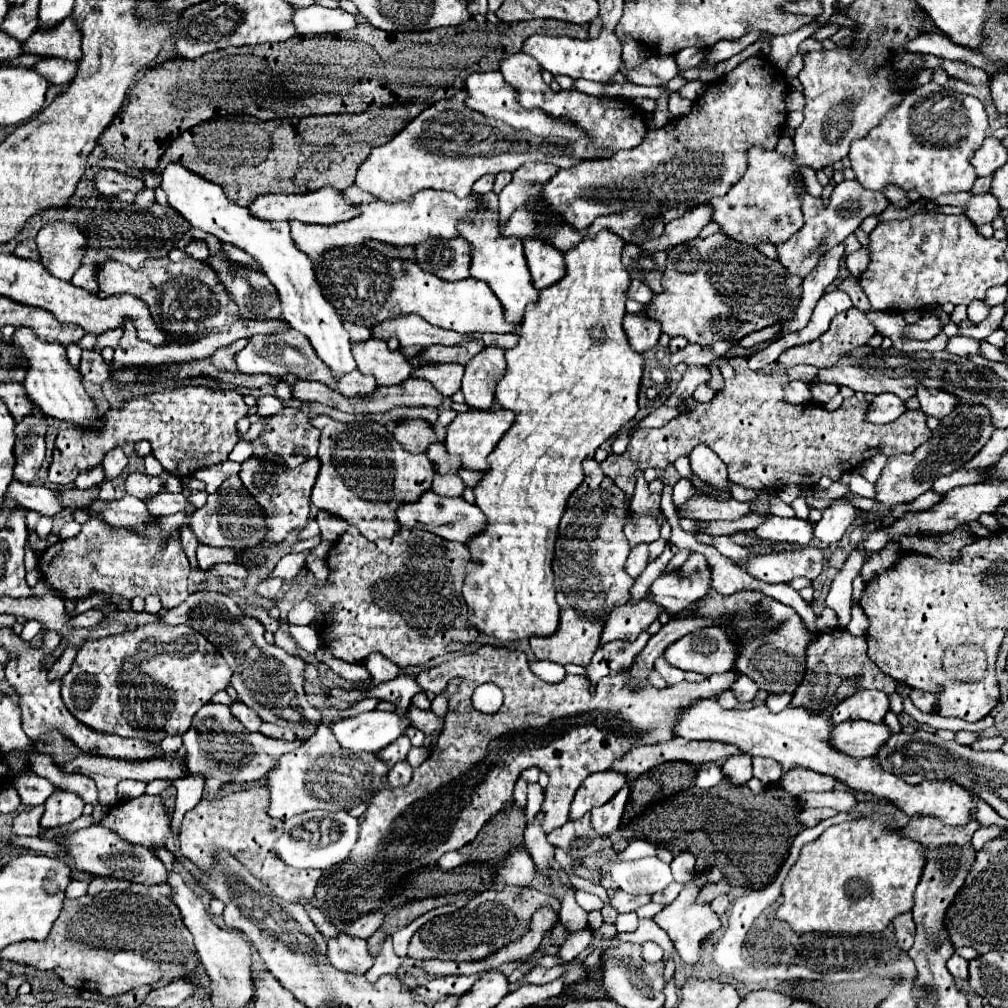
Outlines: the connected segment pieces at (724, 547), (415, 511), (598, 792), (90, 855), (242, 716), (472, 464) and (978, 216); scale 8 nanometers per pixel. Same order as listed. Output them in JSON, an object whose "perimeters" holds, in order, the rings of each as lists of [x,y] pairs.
{"perimeters":[[[[717,537],[711,545],[713,545],[719,553],[723,553],[725,557],[729,557],[729,559],[737,559],[737,563],[743,561],[743,565],[747,563],[747,557],[751,557],[751,551],[749,551],[747,547],[737,545],[737,543],[731,541],[729,537]]],[[[427,491],[417,503],[403,505],[397,511],[397,519],[405,529],[429,531],[437,537],[443,537],[447,541],[459,541],[459,543],[467,543],[469,537],[475,537],[475,533],[481,533],[487,525],[487,517],[475,505],[467,503],[463,497],[439,497],[433,491]]],[[[603,771],[589,775],[575,793],[569,819],[579,819],[593,807],[605,805],[611,797],[615,797],[615,791],[621,789],[625,783],[627,783],[627,775],[617,771]]],[[[91,825],[77,833],[59,837],[59,841],[63,841],[67,845],[67,853],[73,857],[77,867],[91,875],[125,879],[125,881],[141,883],[141,885],[159,885],[159,883],[167,883],[167,879],[169,879],[169,871],[165,869],[161,859],[155,853],[151,853],[151,849],[123,841],[123,837],[119,837],[117,833],[111,833],[111,829],[107,829],[103,825]]],[[[235,701],[235,703],[231,703],[231,713],[233,713],[249,731],[259,731],[261,719],[259,719],[259,715],[257,715],[251,707],[243,705],[241,701]]],[[[497,409],[497,411],[465,411],[459,413],[453,423],[447,427],[447,437],[445,437],[445,447],[451,455],[459,455],[463,459],[463,467],[465,469],[481,469],[487,471],[489,463],[487,463],[487,455],[495,449],[495,445],[501,441],[501,437],[509,431],[509,427],[513,425],[513,411],[507,409]]],[[[955,193],[951,197],[939,197],[939,201],[933,201],[933,203],[935,205],[963,205],[967,209],[965,215],[977,225],[991,223],[995,217],[999,217],[997,199],[991,193],[985,193],[985,195]]]]}

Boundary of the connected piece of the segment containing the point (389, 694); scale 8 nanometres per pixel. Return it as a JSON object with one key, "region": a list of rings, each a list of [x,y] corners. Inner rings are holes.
{"region":[[[399,675],[397,679],[393,681],[387,681],[387,683],[379,683],[375,687],[361,691],[361,697],[369,698],[375,697],[377,699],[383,699],[383,701],[389,701],[393,703],[397,709],[395,713],[405,713],[405,709],[411,705],[411,697],[415,693],[423,691],[421,685],[417,683],[417,679],[413,675]]]}

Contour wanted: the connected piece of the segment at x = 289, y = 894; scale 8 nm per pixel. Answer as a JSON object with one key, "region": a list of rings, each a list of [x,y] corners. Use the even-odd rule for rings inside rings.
{"region":[[[253,785],[247,791],[223,795],[217,799],[201,799],[191,811],[185,813],[183,831],[179,833],[183,855],[199,869],[211,869],[211,847],[229,847],[229,851],[265,885],[269,885],[283,901],[299,903],[313,899],[315,885],[321,877],[317,869],[297,871],[283,865],[283,861],[271,851],[277,837],[283,833],[283,821],[267,815],[269,791],[265,785]]]}

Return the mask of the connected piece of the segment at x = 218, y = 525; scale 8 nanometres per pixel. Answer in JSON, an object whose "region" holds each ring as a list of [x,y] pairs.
{"region":[[[233,475],[217,489],[217,493],[207,497],[207,503],[189,517],[189,527],[201,545],[211,547],[255,547],[263,537],[265,515],[255,499],[241,485],[241,479]]]}

